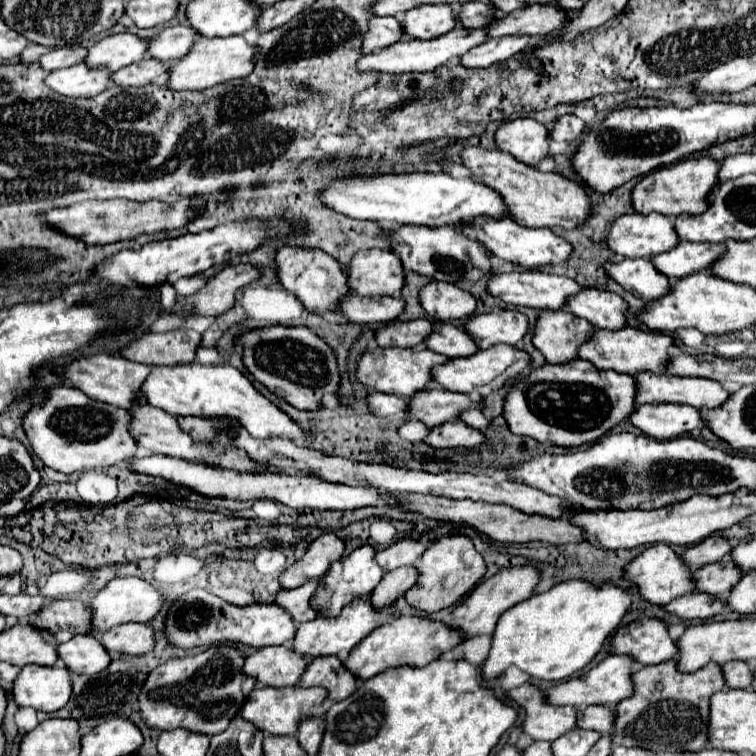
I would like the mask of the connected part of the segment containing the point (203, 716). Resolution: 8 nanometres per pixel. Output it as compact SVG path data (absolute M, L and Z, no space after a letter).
M214 644L200 654L184 656L184 658L172 658L166 664L158 666L156 670L150 672L146 684L142 686L142 690L138 694L140 714L142 714L144 722L150 728L158 728L158 730L184 728L184 730L200 732L200 734L208 734L208 736L220 734L222 730L226 730L226 726L232 722L232 718L240 712L242 702L246 702L248 694L256 686L254 678L242 674L244 660L246 660L246 656L238 648L234 648L230 644Z

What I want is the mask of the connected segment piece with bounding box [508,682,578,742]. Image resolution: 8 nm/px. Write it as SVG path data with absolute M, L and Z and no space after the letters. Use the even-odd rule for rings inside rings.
M530 682L508 690L508 696L512 700L516 700L526 710L524 732L532 740L552 742L558 736L566 734L568 730L576 728L578 708L574 708L574 706L550 706L544 698L544 692Z

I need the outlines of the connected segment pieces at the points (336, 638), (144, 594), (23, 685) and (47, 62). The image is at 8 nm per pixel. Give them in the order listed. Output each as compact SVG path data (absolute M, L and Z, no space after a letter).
M370 596L366 598L356 598L354 602L346 604L342 608L342 614L334 616L334 618L322 618L318 616L316 620L312 622L304 622L302 626L298 626L298 632L296 632L296 638L294 638L294 644L292 648L308 658L314 658L314 656L340 656L340 658L346 658L346 654L358 644L362 642L362 638L366 638L372 630L376 630L378 626L386 624L394 614L398 612L398 606L388 606L386 610L374 610L374 606L370 606Z
M136 576L114 578L106 584L106 588L90 604L90 608L94 612L92 636L98 636L100 632L106 632L124 622L150 622L160 612L164 602L166 602L166 598L162 598L162 594L158 594L158 590L154 590L154 586L150 582L146 582L144 578L136 578Z
M24 666L12 688L18 706L32 706L42 712L56 712L70 700L72 680L66 666Z
M74 46L74 48L54 48L52 52L44 54L40 58L40 64L44 70L52 72L52 70L58 70L58 68L68 68L68 66L74 66L78 62L84 62L88 50L84 46Z

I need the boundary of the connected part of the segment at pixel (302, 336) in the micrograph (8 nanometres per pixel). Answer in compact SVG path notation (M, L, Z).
M268 326L244 332L236 346L242 348L246 370L264 384L276 398L286 400L298 410L316 410L324 394L334 394L338 388L336 356L330 346L306 326Z

